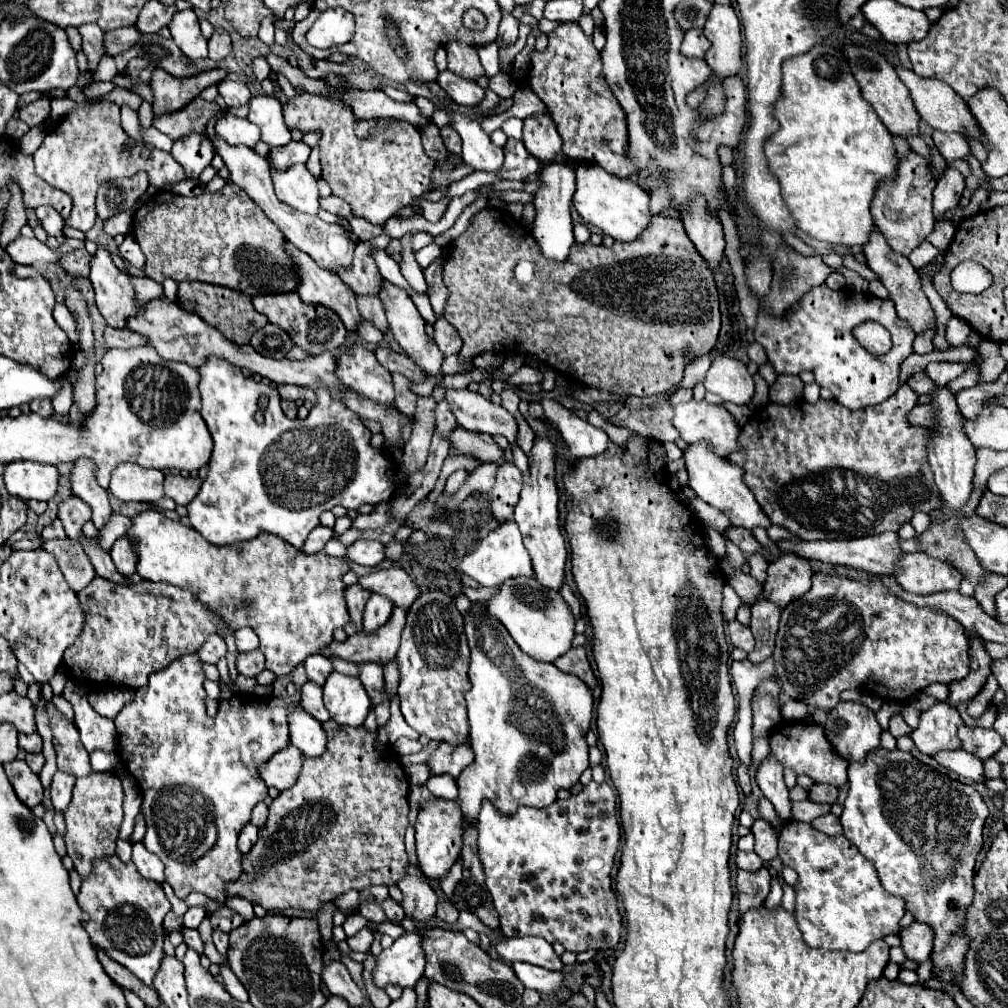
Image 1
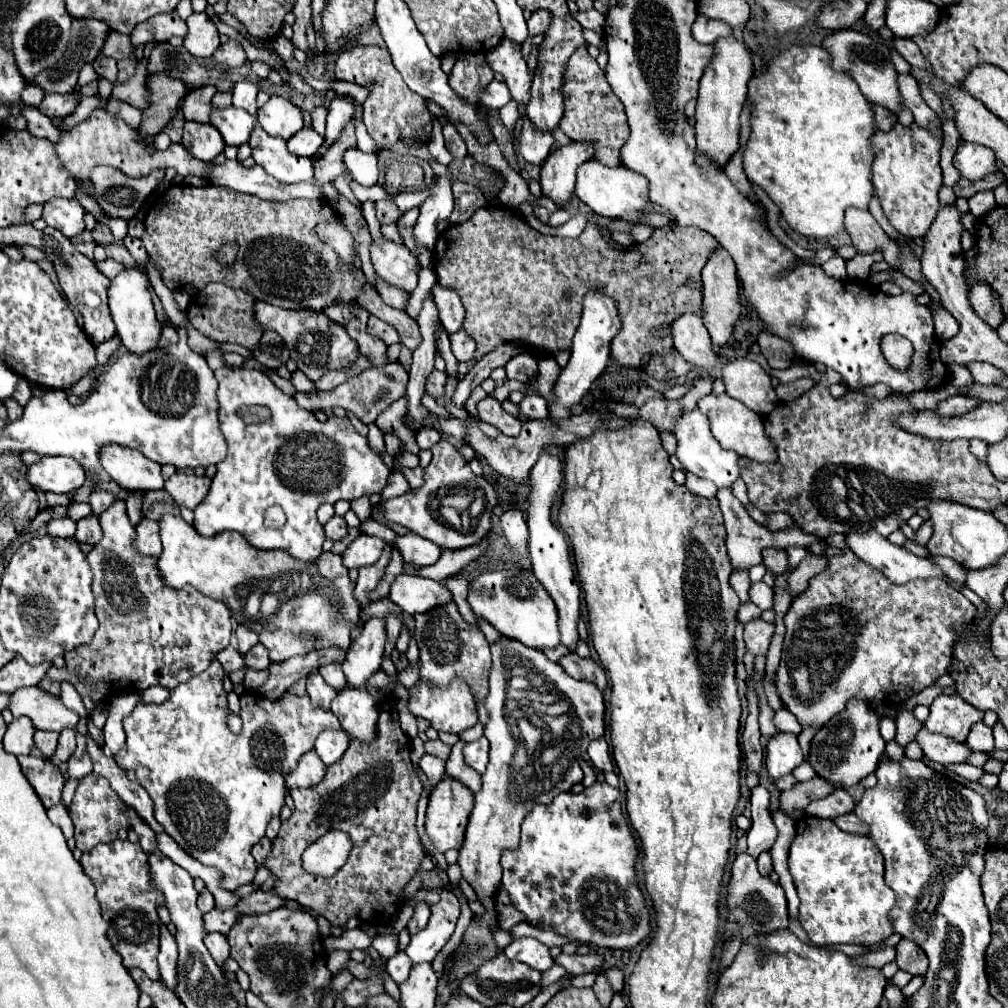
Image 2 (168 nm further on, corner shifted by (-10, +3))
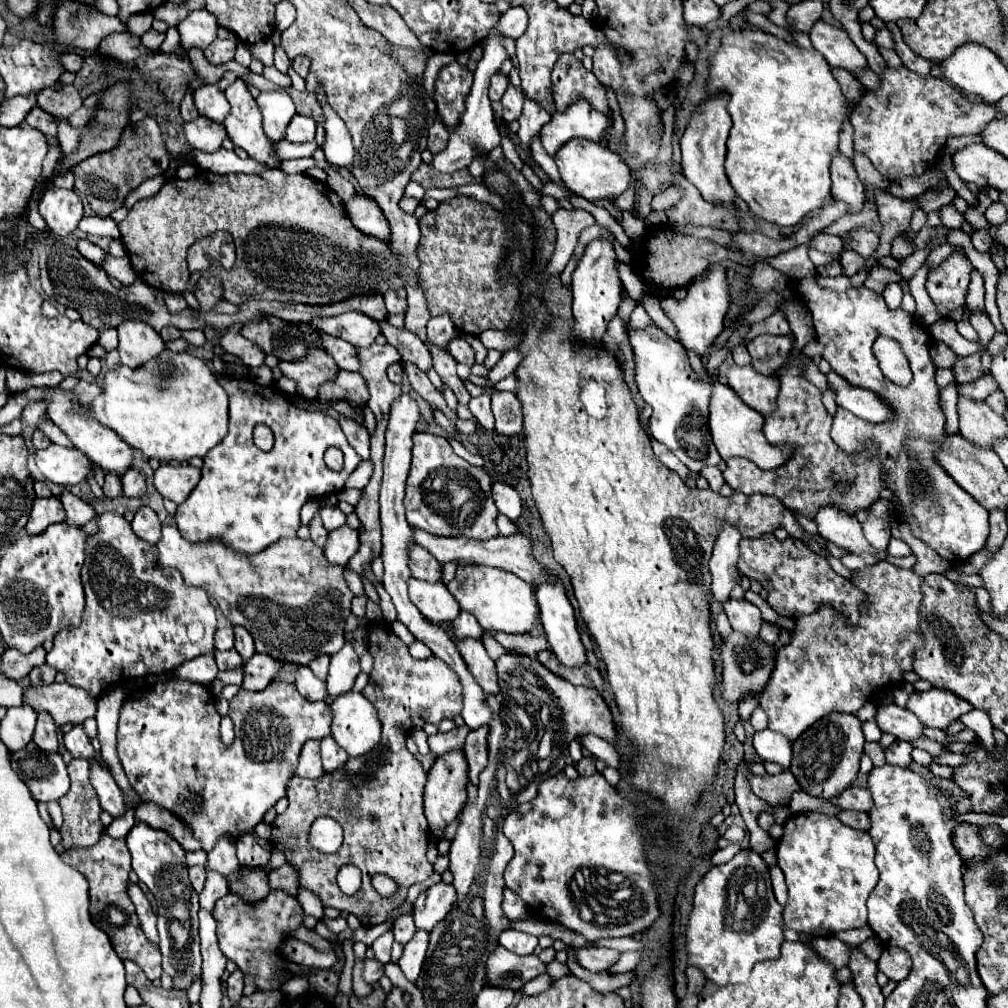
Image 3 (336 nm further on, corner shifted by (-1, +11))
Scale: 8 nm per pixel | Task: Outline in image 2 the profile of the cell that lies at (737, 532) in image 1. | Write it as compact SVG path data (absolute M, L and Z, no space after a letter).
M766 548L762 554L762 564L766 566L766 570L770 570L772 574L780 576L788 570L788 556L784 550L778 548Z

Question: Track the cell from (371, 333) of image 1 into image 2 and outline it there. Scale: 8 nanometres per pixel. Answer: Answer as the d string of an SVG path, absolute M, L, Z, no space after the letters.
M425 394L422 398L422 404L424 407L428 408L428 410L433 413L438 415L439 417L448 419L450 417L450 414L448 413L448 411L441 407L440 405L438 405L436 403L436 401L434 400L434 398L432 398L429 394Z

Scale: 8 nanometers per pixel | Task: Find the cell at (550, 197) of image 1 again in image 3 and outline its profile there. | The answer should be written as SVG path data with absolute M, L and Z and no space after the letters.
M577 100L565 112L555 112L551 122L541 128L541 144L553 158L563 144L573 138L585 138L599 142L603 130L609 126L609 118L597 112L589 102Z

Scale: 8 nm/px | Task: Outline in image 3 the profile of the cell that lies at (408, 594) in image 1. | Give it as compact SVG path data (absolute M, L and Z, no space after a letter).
M409 578L409 598L431 622L453 622L459 616L459 604L443 582L429 584Z

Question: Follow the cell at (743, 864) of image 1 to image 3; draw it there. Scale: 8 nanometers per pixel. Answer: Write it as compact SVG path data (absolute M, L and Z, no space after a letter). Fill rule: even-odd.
M753 850L739 852L733 860L721 866L713 866L703 880L695 888L695 906L689 918L687 928L687 950L689 950L689 962L699 966L709 980L713 980L719 986L725 986L729 982L733 984L745 984L749 980L749 974L753 966L761 960L773 960L779 956L781 944L783 944L783 918L781 918L781 906L777 904L769 880L769 868L761 860L759 854ZM755 882L755 896L749 902L747 896L743 896L743 886Z

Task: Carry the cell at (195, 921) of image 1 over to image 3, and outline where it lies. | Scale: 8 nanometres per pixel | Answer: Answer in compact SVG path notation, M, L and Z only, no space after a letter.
M193 866L189 870L189 880L191 880L191 886L195 888L195 892L199 894L203 890L203 884L205 884L205 866Z

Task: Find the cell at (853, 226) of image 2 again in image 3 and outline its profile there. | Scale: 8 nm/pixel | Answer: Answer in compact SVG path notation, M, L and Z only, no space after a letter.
M843 154L835 156L833 164L831 164L831 196L839 202L845 202L849 206L847 214L859 214L863 210L865 204L865 188L861 184L861 180L857 178L857 172L851 164L849 158L845 158Z

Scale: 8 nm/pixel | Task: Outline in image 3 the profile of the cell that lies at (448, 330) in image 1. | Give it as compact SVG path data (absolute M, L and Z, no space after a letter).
M455 336L453 340L449 340L447 352L451 352L451 356L455 356L455 360L457 360L459 364L473 366L473 360L475 360L473 350L471 350L471 346L469 346L461 336Z

